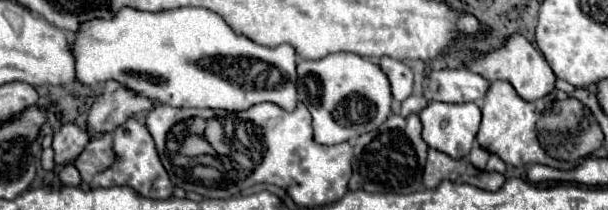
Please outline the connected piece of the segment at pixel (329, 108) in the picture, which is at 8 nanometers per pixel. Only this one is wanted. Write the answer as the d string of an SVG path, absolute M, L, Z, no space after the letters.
M330 54L320 60L298 62L298 96L314 118L314 138L320 144L354 142L360 134L380 126L390 114L390 82L382 68L356 54Z

